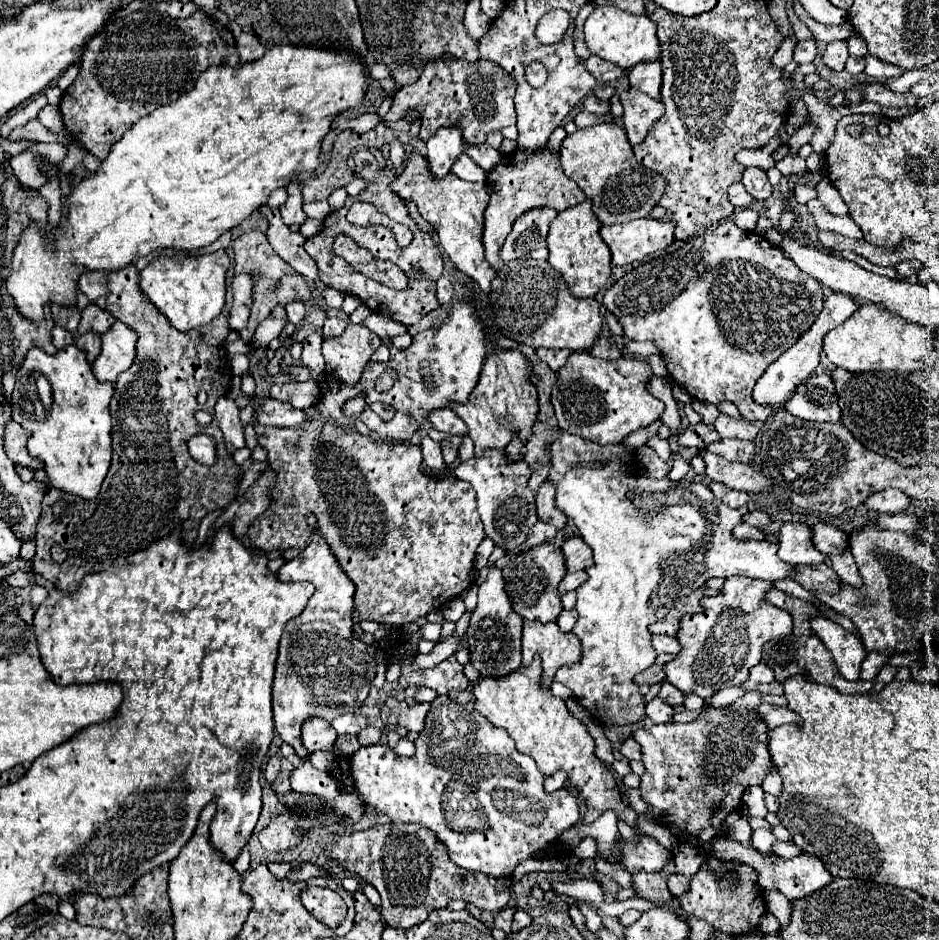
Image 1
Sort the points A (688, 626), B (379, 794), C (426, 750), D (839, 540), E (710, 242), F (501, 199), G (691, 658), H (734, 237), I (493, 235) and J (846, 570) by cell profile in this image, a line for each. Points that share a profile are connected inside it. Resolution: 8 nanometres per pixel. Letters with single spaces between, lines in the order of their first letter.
A G
B C
D
E H
F I
J

